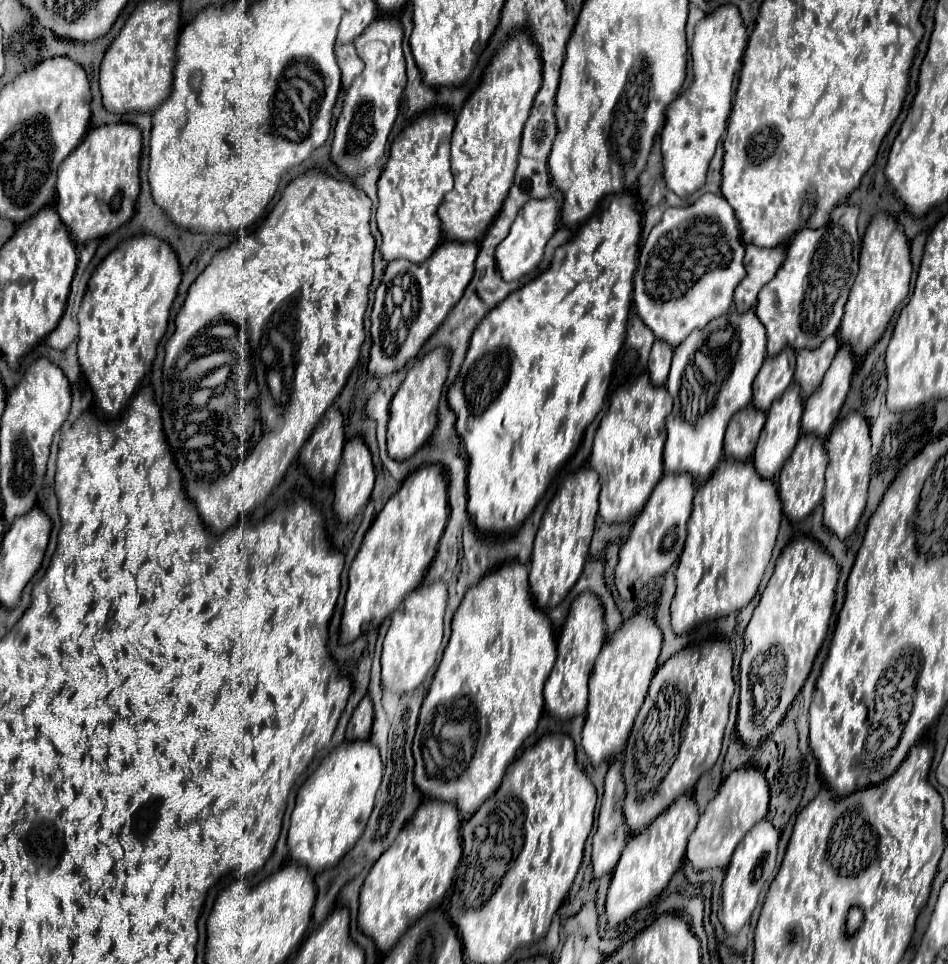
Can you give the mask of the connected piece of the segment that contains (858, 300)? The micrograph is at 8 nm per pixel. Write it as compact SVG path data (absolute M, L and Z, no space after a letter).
M889 214L873 216L861 246L859 274L853 282L849 300L845 304L845 316L839 328L841 342L847 344L857 358L863 358L883 336L891 316L895 314L897 304L901 304L909 294L909 280L911 280L909 240L903 228Z

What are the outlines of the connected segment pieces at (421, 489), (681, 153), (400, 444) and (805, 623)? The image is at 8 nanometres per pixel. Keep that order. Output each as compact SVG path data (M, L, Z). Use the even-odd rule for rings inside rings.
M435 464L415 470L399 492L387 500L367 530L363 546L349 570L349 590L339 626L341 644L349 644L361 634L379 628L379 624L403 604L405 596L421 584L435 558L437 542L447 526L447 516L447 480L441 466Z
M725 4L703 18L695 28L691 46L693 84L667 106L667 122L661 132L663 178L667 188L687 200L703 184L715 146L727 128L733 100L733 78L741 66L747 48L747 30L743 18L733 4Z
M435 348L425 354L421 360L409 368L407 378L395 392L389 408L389 424L387 424L387 450L395 460L411 458L433 434L437 426L437 404L443 392L443 384L447 380L449 358L445 348Z
M795 538L781 552L775 572L763 590L761 602L753 612L753 618L743 636L743 658L741 658L741 692L739 692L739 718L737 718L737 736L747 746L759 746L771 732L783 722L791 702L803 688L813 660L827 636L829 620L835 604L835 586L837 586L839 566L829 552L825 552L811 538Z

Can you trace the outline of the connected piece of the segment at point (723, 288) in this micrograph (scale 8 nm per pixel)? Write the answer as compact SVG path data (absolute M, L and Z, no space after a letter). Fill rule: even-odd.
M703 194L695 204L691 206L683 206L683 208L669 208L661 222L649 232L645 244L641 246L641 252L639 252L639 266L637 266L637 272L635 272L635 278L633 278L633 300L635 300L635 306L637 306L637 314L639 318L655 332L655 336L659 340L665 340L667 344L671 344L673 348L677 348L693 330L701 330L705 328L713 318L719 318L723 314L727 314L727 310L731 308L733 304L733 292L737 288L737 284L743 280L745 276L745 266L743 266L743 254L745 254L745 248L743 248L743 242L741 242L741 232L739 232L739 224L737 224L737 218L733 214L733 208L727 204L727 200L721 196L721 194Z

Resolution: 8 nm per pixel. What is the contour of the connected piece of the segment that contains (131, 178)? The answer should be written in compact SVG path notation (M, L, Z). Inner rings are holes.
M105 124L87 132L83 142L63 160L57 174L57 212L75 242L115 232L135 210L139 196L141 130L133 124Z

